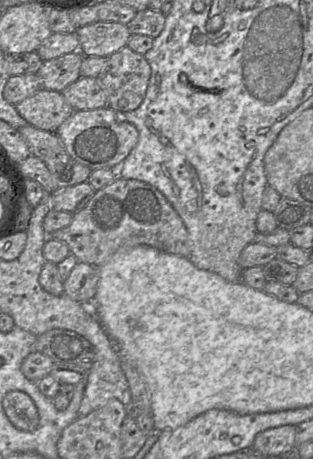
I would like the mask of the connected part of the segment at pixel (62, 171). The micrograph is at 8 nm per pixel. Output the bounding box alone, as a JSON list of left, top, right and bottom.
[18,125,92,188]

